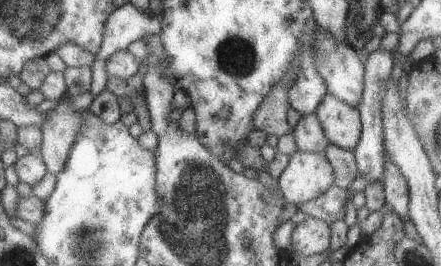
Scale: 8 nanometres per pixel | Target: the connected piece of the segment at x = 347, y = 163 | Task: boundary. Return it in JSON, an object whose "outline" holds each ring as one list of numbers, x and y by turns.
{"outline":[[329,143,324,148,323,155,326,158,326,162,332,166,332,172,334,172,333,185,344,190,347,198,351,195,351,193,348,193,350,184,357,174,356,162,352,150,344,150]]}

